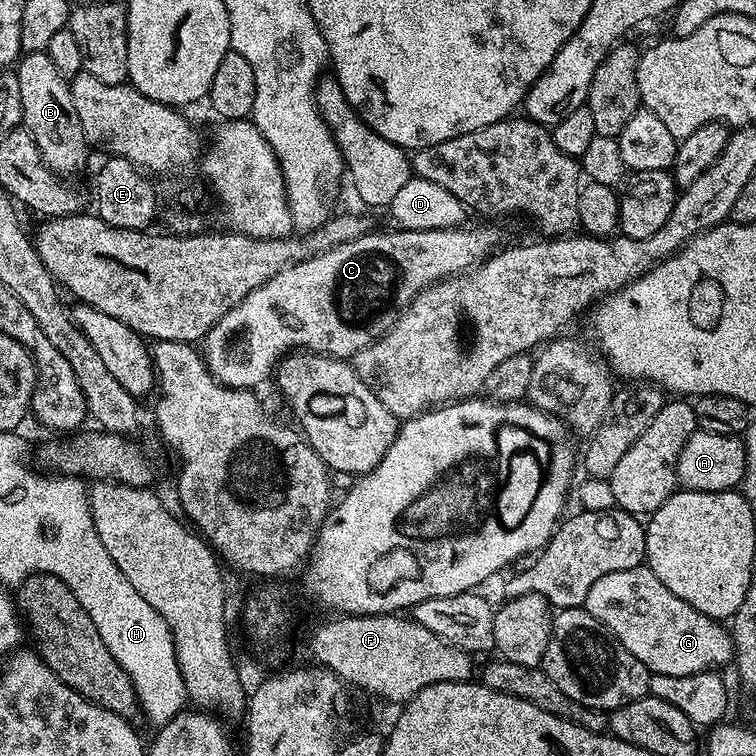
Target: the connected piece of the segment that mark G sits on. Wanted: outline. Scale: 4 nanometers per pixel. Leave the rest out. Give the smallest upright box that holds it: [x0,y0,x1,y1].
[582,566,734,678]

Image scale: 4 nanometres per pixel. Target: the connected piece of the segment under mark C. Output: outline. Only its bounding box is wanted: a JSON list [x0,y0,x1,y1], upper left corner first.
[202,226,501,389]

